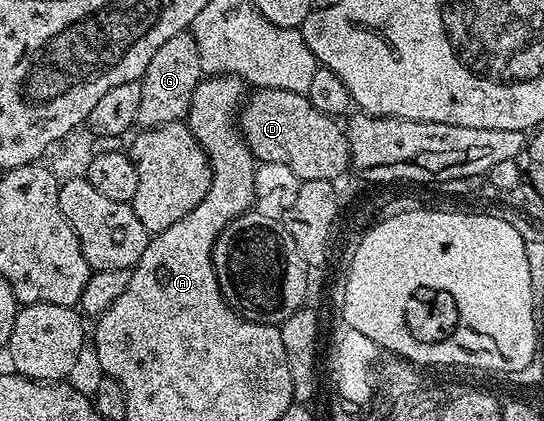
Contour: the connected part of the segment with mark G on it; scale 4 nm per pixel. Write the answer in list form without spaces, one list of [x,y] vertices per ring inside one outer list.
[[[185,31],[174,35],[174,39],[162,43],[162,48],[150,59],[150,67],[146,67],[140,81],[142,87],[142,104],[138,107],[136,125],[141,130],[157,129],[166,123],[184,121],[192,106],[194,91],[200,86],[205,76],[202,59],[198,51],[198,43],[191,32]]]

